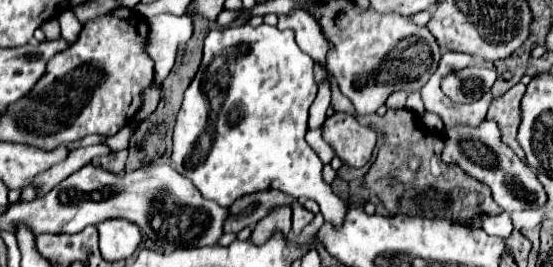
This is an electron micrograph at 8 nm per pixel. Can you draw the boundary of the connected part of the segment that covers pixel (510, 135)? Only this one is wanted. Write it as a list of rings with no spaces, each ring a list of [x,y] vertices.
[[[518,83],[510,91],[506,91],[506,95],[502,95],[500,99],[494,99],[490,103],[488,117],[498,123],[500,131],[502,131],[502,141],[527,164],[525,153],[522,147],[520,147],[520,143],[516,141],[518,123],[520,123],[520,115],[522,115],[520,101],[524,97],[524,91],[526,91],[526,85]]]

